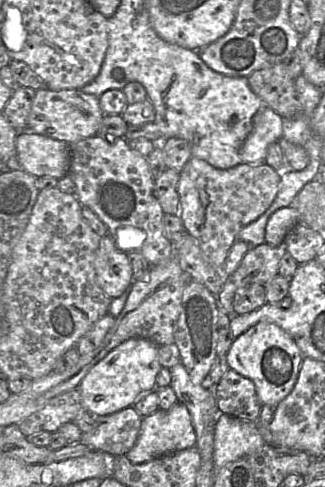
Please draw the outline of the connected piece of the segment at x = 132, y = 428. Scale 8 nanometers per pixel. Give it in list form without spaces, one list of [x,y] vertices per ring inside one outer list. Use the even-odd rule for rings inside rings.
[[[133,406],[96,416],[94,428],[82,434],[80,443],[113,456],[126,455],[138,439],[142,420]]]

